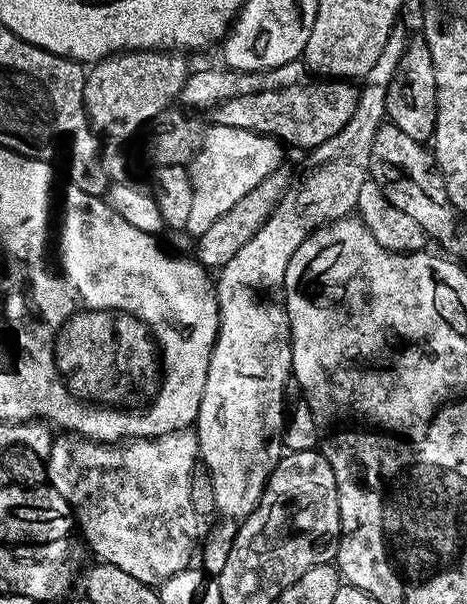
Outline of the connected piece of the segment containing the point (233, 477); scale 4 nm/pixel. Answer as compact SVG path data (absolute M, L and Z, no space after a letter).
M397 24L393 26L390 36L386 40L386 48L382 48L382 56L378 56L378 64L374 64L374 68L370 68L370 72L365 74L362 79L362 85L359 87L360 99L354 110L354 116L350 118L344 126L342 132L338 136L334 136L330 140L326 140L322 145L315 147L311 151L312 158L316 163L312 166L312 171L304 178L304 183L300 186L300 191L289 192L281 198L280 203L276 206L276 211L270 215L262 224L262 228L258 228L258 232L254 232L254 236L246 244L242 244L242 248L238 248L238 256L234 256L234 260L230 260L222 267L218 274L218 297L220 299L220 313L222 321L220 324L220 335L216 337L214 352L210 358L210 368L208 376L204 381L204 392L200 397L200 412L196 417L194 429L196 439L200 442L200 458L206 464L206 468L210 472L210 480L214 480L214 500L216 511L221 517L231 518L235 520L243 520L248 517L250 512L260 503L260 498L263 496L263 490L267 485L268 477L271 476L272 469L276 462L279 461L282 455L282 435L284 433L284 408L286 399L284 397L284 389L290 385L292 373L292 329L288 323L288 308L285 299L282 297L284 290L284 281L288 272L288 265L298 248L302 248L302 244L309 238L310 235L320 230L326 224L330 224L339 218L347 218L355 211L358 204L358 192L362 192L362 184L366 184L370 180L370 171L372 169L372 145L376 139L376 133L380 127L385 125L386 115L388 113L388 103L390 101L390 91L393 89L396 81L396 76L400 68L400 61L404 55L404 50L409 44L410 35L402 28L403 25Z

